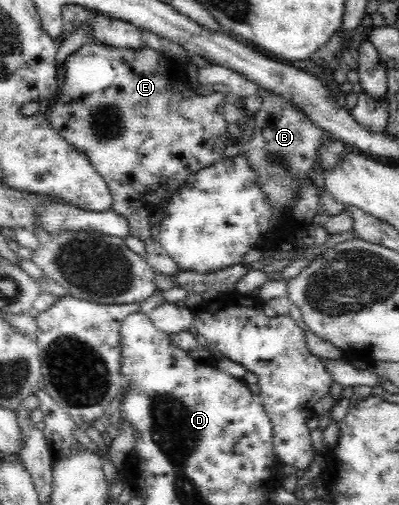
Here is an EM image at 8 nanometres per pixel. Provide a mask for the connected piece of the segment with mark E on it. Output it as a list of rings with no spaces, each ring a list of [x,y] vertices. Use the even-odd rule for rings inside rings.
[[[105,44],[81,46],[63,64],[65,80],[58,94],[49,102],[46,119],[51,127],[74,149],[84,154],[105,179],[112,195],[112,209],[129,221],[131,236],[146,242],[147,263],[154,273],[176,275],[179,269],[159,241],[149,238],[149,218],[174,195],[198,170],[223,157],[228,141],[227,122],[223,116],[222,93],[197,94],[186,80],[185,70],[174,58],[147,45],[139,49],[118,49]]]

